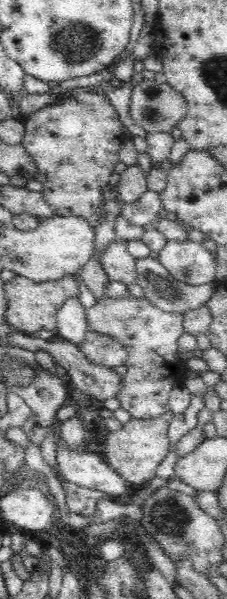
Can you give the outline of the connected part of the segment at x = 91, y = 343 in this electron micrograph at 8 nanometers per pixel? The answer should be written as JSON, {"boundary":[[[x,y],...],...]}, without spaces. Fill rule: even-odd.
{"boundary":[[[94,330],[86,333],[84,344],[78,348],[82,349],[82,353],[90,361],[113,369],[122,369],[128,356],[128,349],[118,339],[112,335],[96,333]]]}

